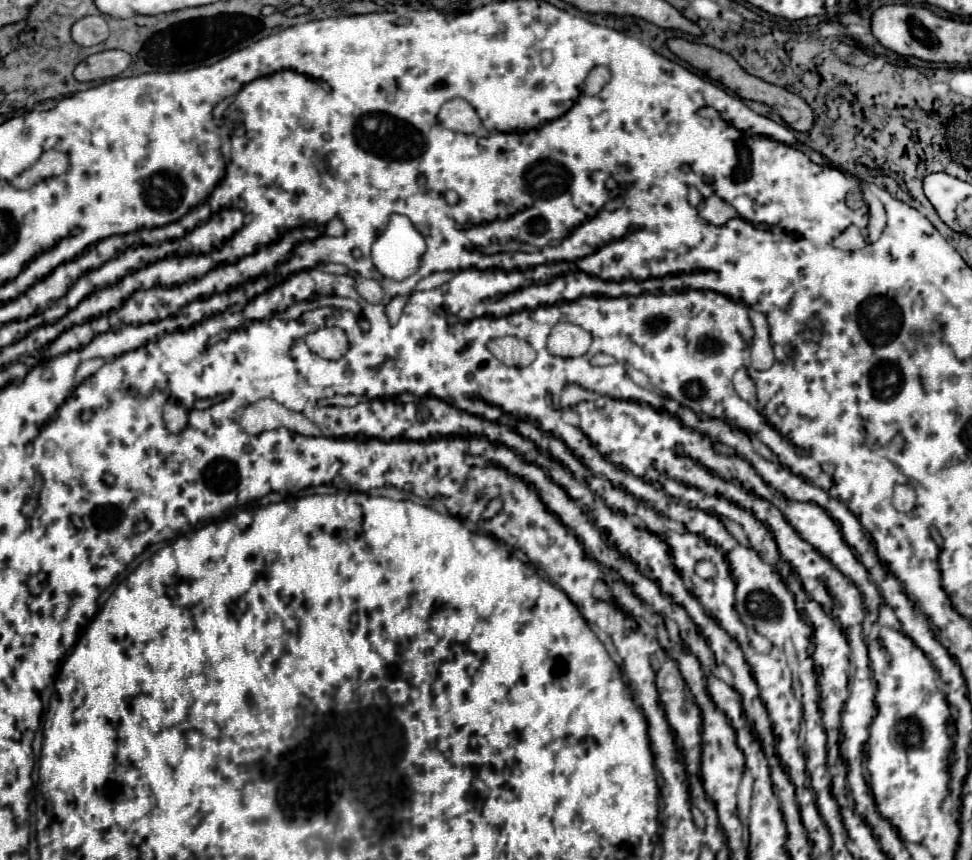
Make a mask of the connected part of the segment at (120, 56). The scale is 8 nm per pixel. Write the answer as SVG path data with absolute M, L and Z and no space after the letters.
M119 50L99 52L77 64L75 78L79 82L113 78L113 76L121 74L129 66L129 62L131 62L131 56L127 52L119 52Z

